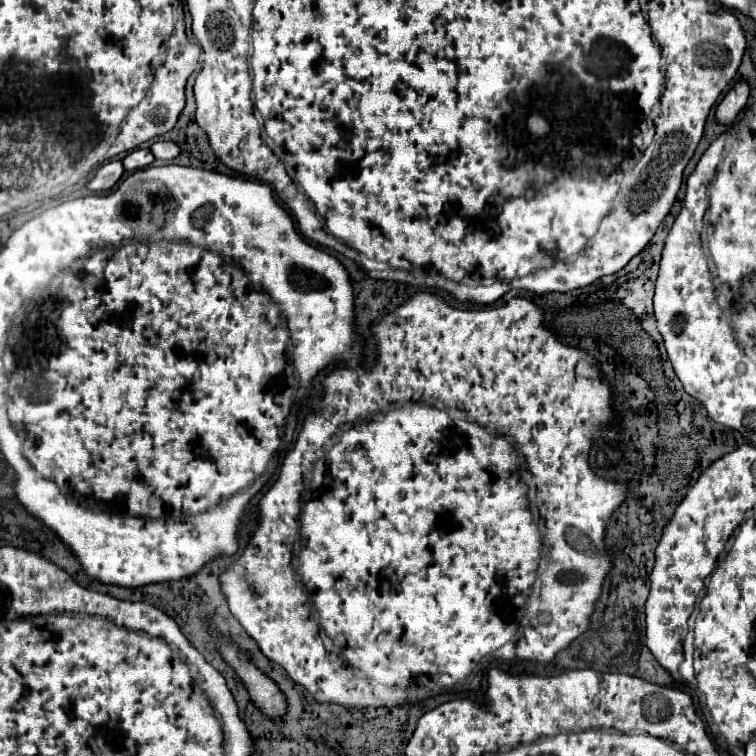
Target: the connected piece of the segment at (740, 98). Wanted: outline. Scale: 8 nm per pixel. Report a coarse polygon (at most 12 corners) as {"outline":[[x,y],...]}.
{"outline":[[741,78],[717,106],[717,120],[731,124],[749,98]]}

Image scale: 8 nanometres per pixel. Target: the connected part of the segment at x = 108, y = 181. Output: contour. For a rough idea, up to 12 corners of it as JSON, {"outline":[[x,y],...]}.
{"outline":[[119,160],[99,168],[87,184],[93,192],[111,190],[125,172]]}

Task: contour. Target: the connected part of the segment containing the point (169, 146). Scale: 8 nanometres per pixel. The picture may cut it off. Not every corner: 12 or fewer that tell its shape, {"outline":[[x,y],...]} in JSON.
{"outline":[[155,142],[151,152],[159,160],[173,160],[179,156],[175,142]]}

